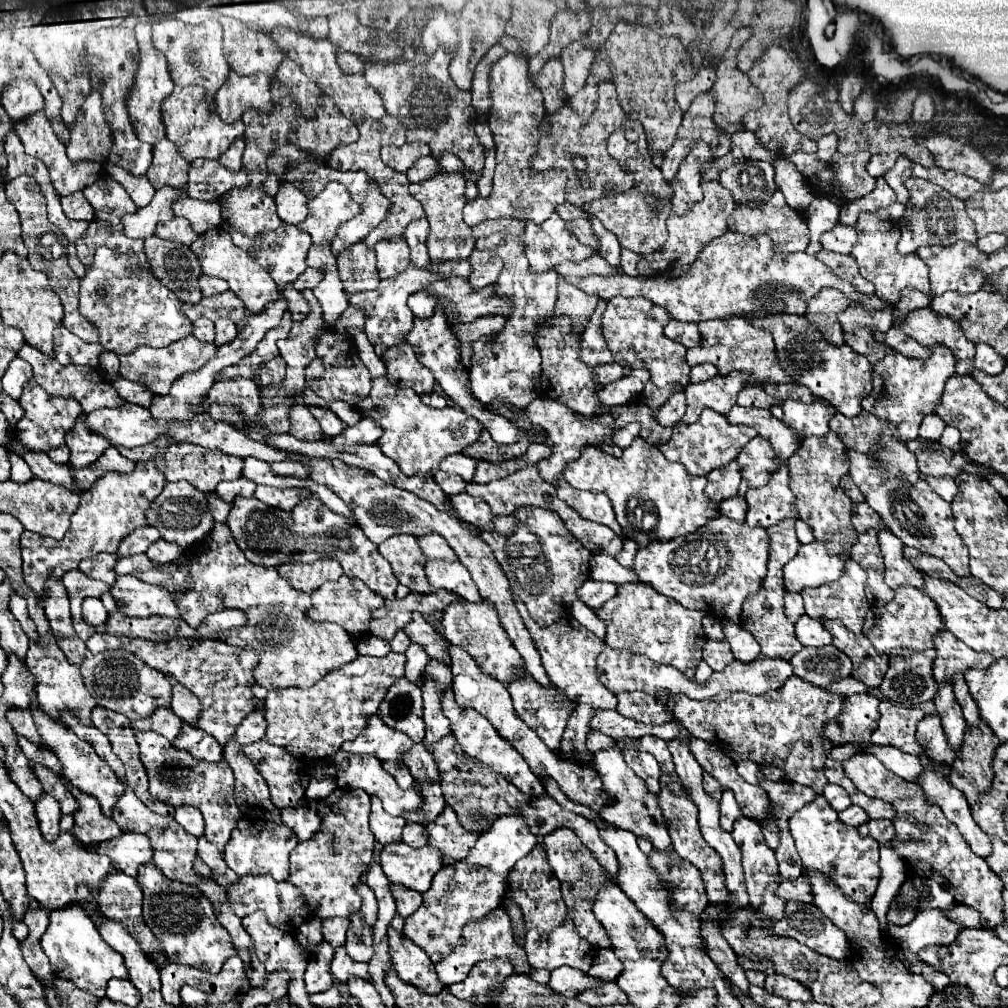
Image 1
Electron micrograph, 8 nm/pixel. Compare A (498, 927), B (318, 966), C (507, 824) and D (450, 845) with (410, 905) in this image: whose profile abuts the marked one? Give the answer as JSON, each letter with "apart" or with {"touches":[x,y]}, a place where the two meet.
{"A":"apart","B":"apart","C":{"touches":[417,908]},"D":"apart"}

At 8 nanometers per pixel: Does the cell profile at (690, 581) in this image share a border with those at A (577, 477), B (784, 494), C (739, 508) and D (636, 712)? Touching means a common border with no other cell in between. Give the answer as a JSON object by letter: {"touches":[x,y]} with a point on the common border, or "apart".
{"A":{"touches":[682,535]},"B":{"touches":[755,526]},"C":{"touches":[732,518]},"D":"apart"}

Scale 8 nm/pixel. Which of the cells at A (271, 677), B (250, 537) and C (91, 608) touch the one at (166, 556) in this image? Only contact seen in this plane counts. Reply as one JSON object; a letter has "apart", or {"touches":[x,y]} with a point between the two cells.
{"A":{"touches":[162,564]},"B":"apart","C":"apart"}

